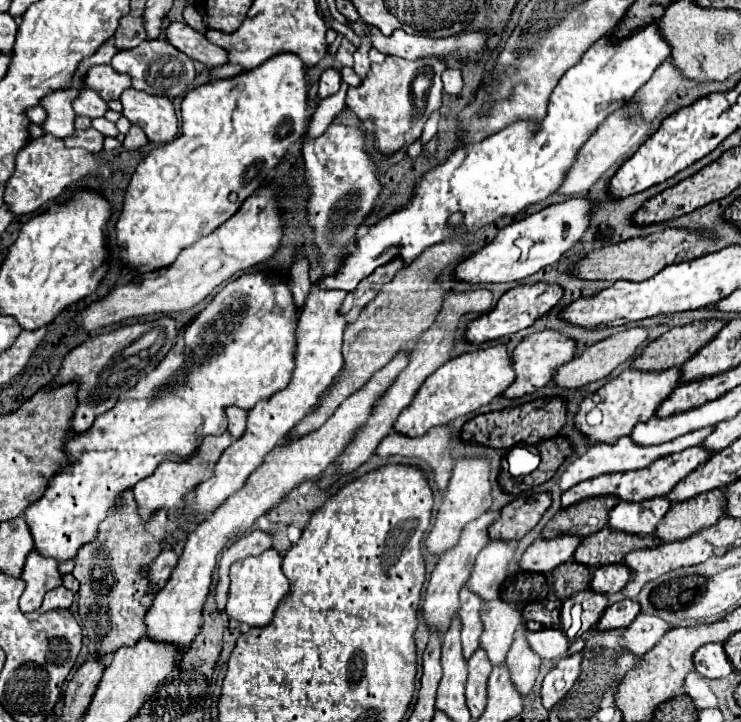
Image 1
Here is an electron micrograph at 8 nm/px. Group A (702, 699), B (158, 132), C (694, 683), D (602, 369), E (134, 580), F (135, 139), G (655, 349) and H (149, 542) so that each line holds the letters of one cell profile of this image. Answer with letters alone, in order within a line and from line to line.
A C
B
D
E H
F
G

